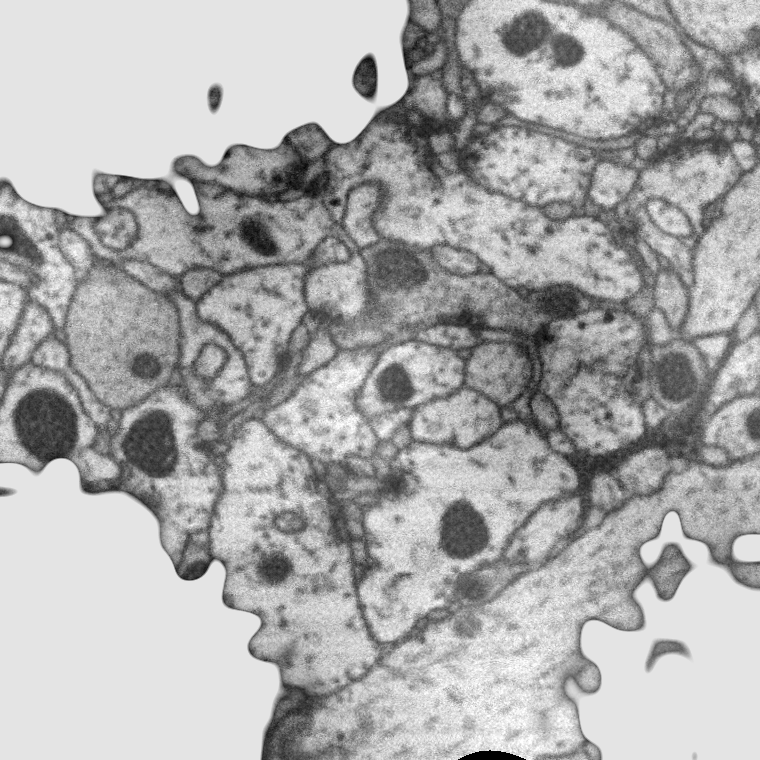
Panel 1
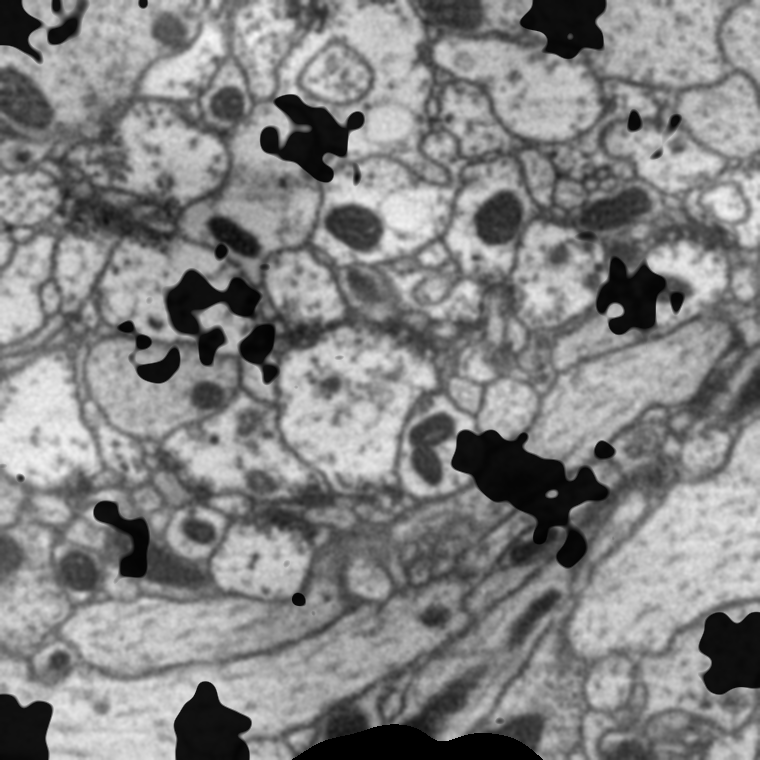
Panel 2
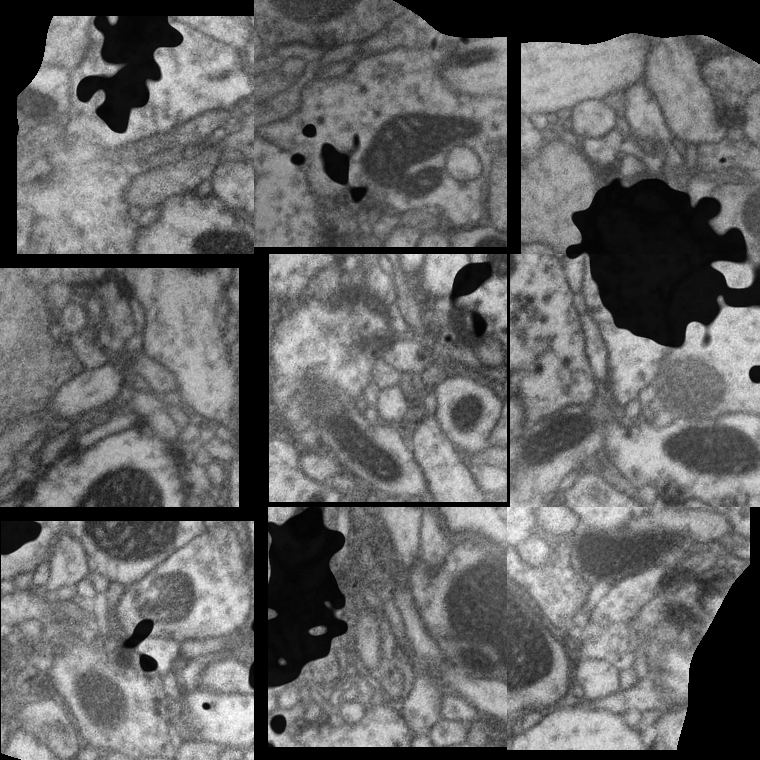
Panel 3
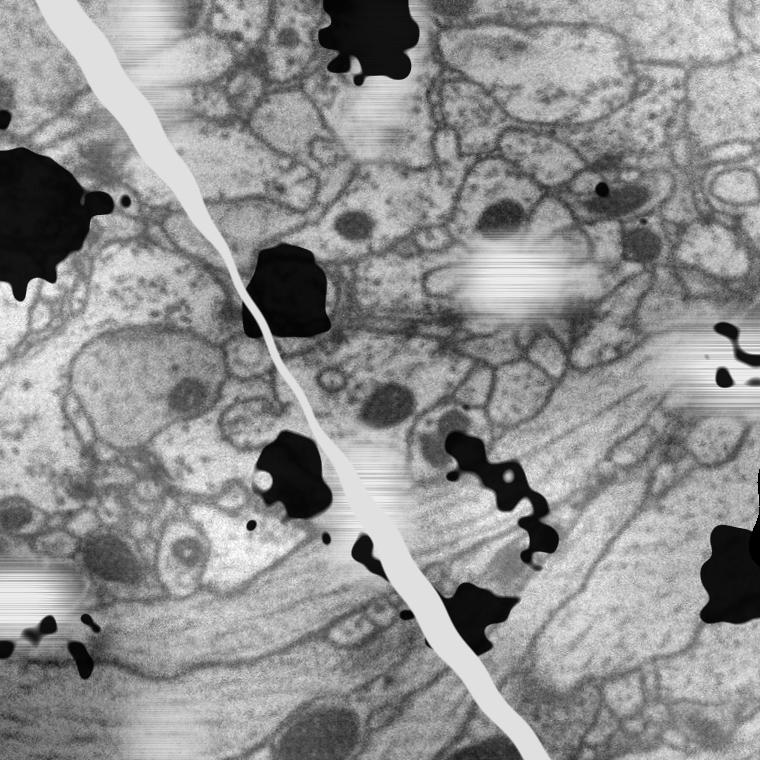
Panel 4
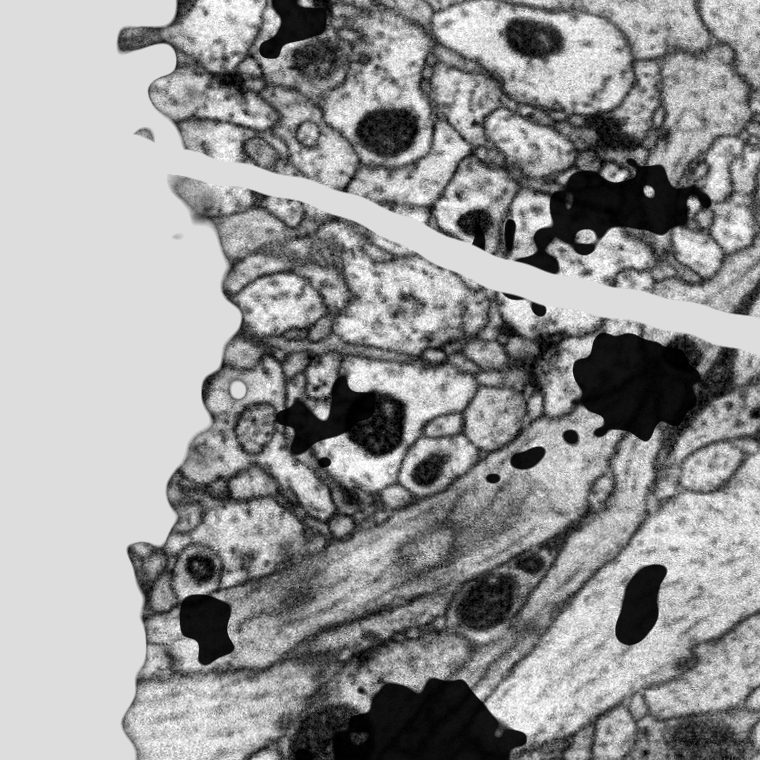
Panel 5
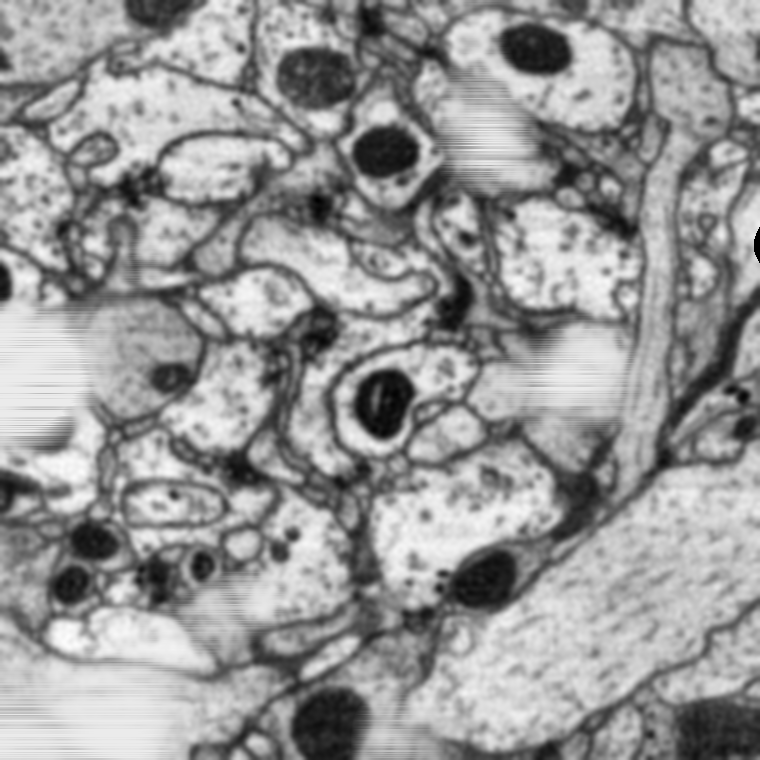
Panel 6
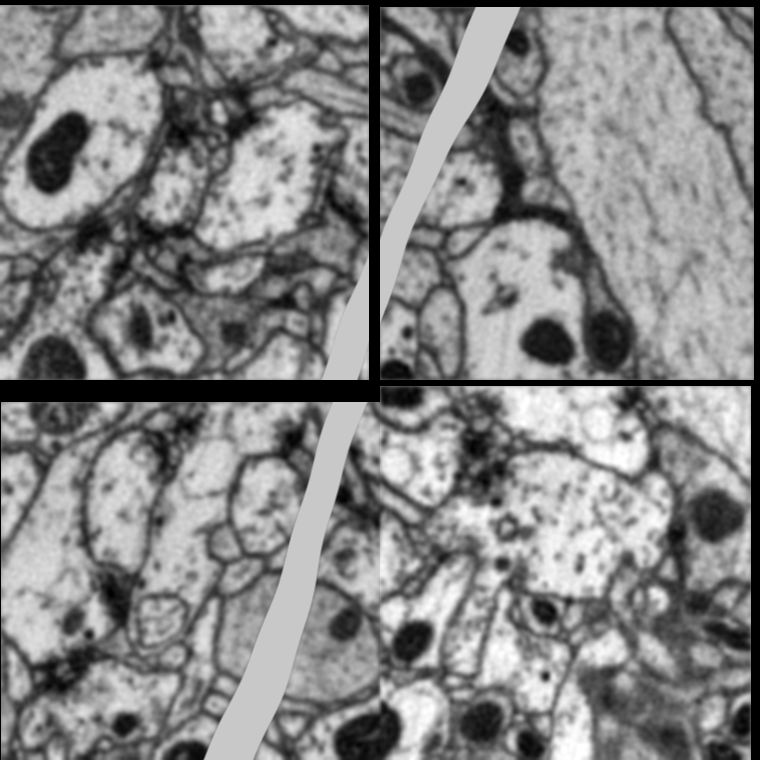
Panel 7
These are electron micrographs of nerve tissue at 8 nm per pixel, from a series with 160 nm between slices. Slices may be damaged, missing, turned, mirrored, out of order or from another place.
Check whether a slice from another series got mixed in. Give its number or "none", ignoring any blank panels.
3

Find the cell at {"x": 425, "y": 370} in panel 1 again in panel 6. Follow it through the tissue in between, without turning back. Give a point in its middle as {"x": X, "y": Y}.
{"x": 374, "y": 405}

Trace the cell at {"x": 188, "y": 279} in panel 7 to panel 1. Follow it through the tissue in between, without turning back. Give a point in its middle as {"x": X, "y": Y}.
{"x": 461, "y": 262}

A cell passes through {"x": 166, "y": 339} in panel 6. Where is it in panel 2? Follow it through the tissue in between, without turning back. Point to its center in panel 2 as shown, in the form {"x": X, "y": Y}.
{"x": 147, "y": 389}

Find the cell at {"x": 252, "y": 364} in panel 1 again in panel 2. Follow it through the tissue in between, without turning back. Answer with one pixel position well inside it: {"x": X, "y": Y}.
{"x": 307, "y": 298}

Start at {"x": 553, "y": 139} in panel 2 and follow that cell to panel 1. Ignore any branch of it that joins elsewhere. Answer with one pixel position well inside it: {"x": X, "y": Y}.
{"x": 548, "y": 63}

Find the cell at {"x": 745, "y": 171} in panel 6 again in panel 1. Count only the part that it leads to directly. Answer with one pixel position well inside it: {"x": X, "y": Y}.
{"x": 693, "y": 176}

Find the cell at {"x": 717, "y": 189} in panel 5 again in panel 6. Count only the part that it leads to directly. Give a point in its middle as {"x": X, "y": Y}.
{"x": 725, "y": 153}

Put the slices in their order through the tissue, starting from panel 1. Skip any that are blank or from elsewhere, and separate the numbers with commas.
1, 7, 6, 5, 4, 2

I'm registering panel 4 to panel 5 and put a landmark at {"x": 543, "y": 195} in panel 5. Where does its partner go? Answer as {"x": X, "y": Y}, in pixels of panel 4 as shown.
{"x": 554, "y": 200}

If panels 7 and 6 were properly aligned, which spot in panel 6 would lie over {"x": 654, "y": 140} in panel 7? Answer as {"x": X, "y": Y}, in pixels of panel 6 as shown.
{"x": 684, "y": 582}

